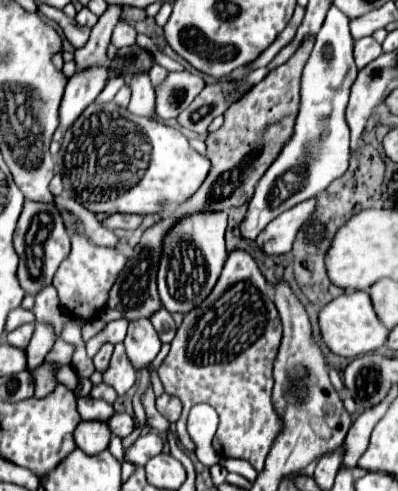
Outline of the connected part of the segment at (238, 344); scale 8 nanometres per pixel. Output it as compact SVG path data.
M232 251L228 255L228 261L222 269L218 283L214 285L210 297L206 297L204 303L200 303L196 309L192 309L192 313L184 315L182 325L178 327L178 333L176 333L174 341L170 343L170 353L158 371L166 393L176 395L184 405L182 417L176 423L176 431L178 431L180 443L188 451L194 449L194 443L186 431L188 413L196 403L208 403L220 415L220 425L214 435L216 453L220 457L246 459L254 465L256 471L264 469L264 459L268 455L268 449L272 447L276 435L282 429L282 421L276 415L276 411L272 407L272 399L270 399L272 385L274 385L272 363L276 357L276 349L280 345L280 337L282 337L282 323L280 323L280 317L276 311L276 305L270 297L268 281L264 279L262 271L258 269L258 265L250 257L250 253Z

